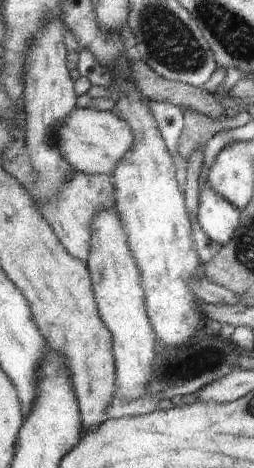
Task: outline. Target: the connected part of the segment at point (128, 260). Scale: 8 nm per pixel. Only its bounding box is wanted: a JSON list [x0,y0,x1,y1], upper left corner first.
[85,202,159,402]

